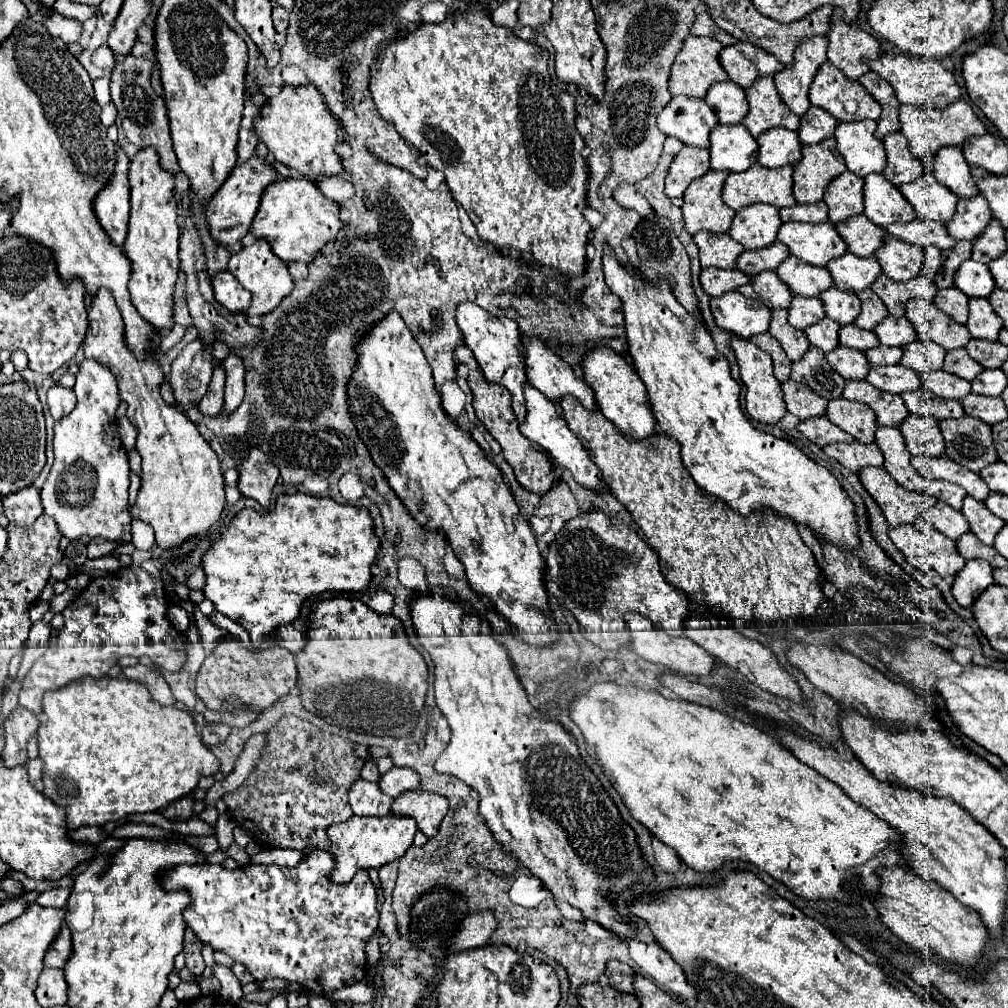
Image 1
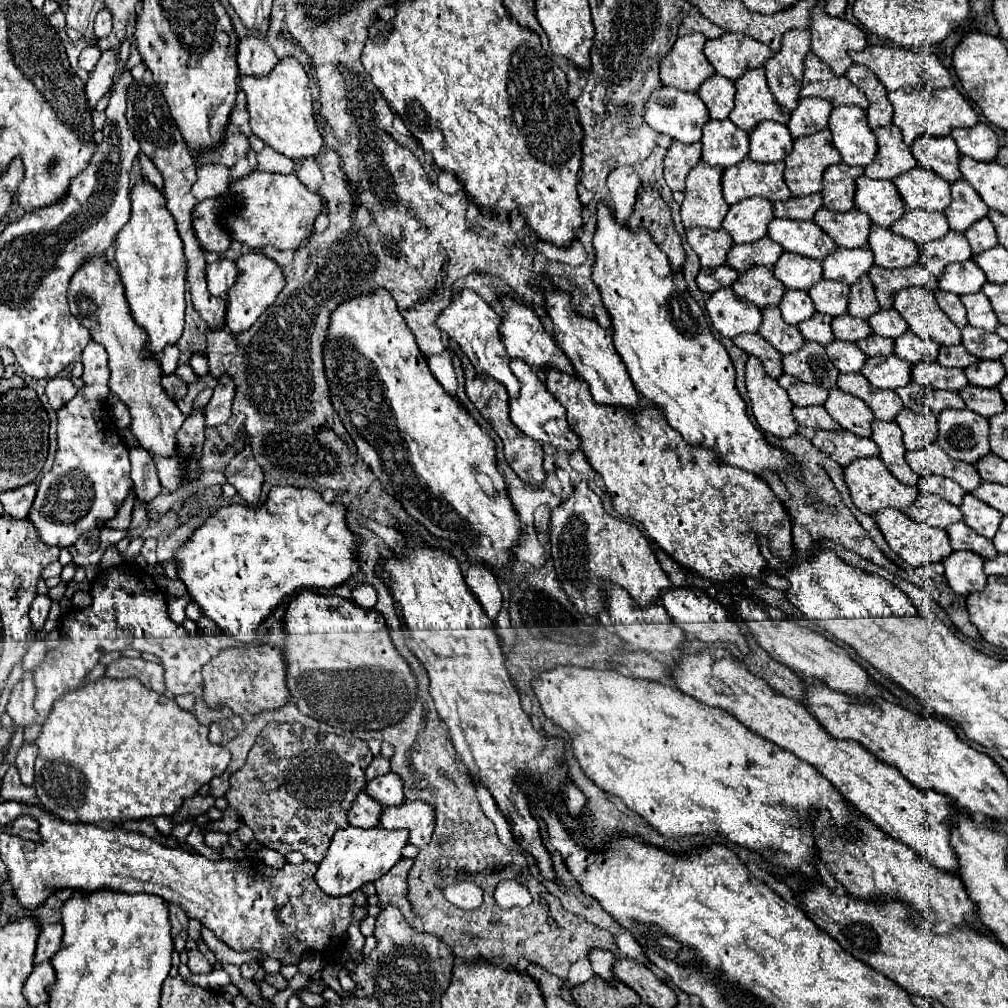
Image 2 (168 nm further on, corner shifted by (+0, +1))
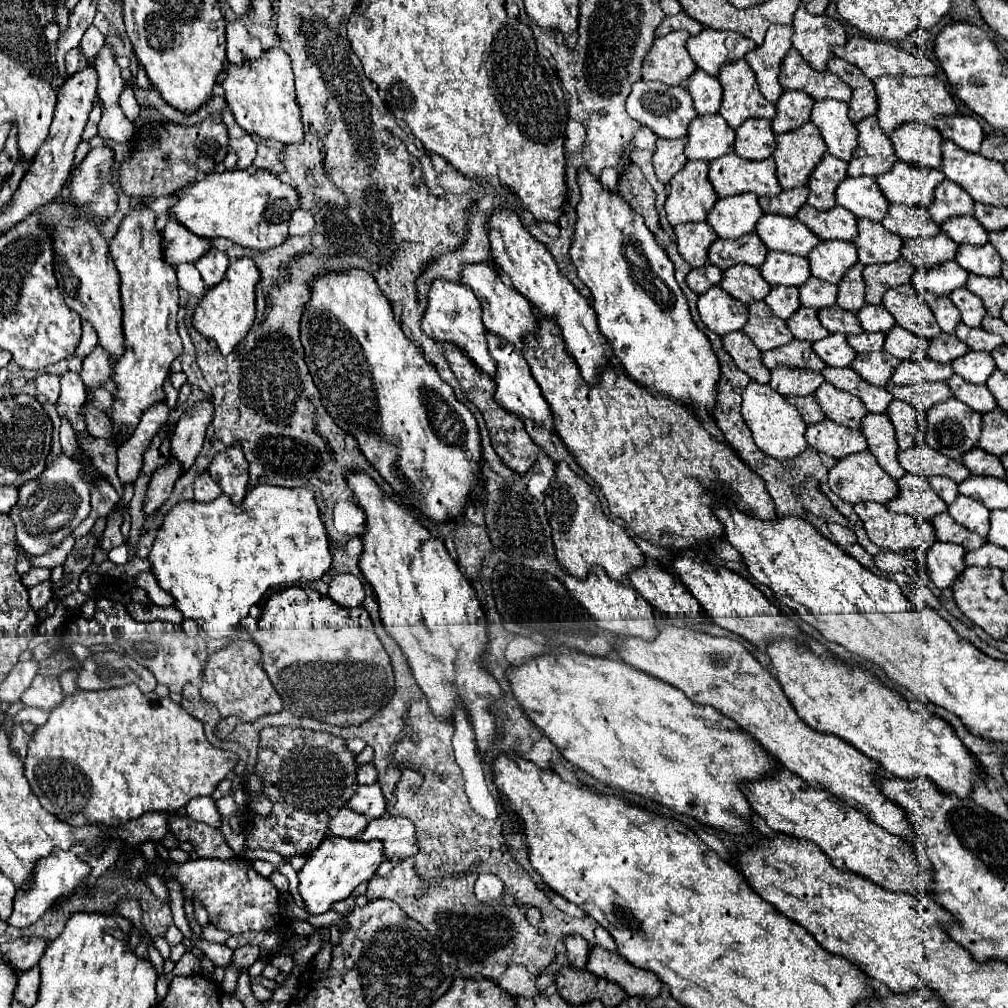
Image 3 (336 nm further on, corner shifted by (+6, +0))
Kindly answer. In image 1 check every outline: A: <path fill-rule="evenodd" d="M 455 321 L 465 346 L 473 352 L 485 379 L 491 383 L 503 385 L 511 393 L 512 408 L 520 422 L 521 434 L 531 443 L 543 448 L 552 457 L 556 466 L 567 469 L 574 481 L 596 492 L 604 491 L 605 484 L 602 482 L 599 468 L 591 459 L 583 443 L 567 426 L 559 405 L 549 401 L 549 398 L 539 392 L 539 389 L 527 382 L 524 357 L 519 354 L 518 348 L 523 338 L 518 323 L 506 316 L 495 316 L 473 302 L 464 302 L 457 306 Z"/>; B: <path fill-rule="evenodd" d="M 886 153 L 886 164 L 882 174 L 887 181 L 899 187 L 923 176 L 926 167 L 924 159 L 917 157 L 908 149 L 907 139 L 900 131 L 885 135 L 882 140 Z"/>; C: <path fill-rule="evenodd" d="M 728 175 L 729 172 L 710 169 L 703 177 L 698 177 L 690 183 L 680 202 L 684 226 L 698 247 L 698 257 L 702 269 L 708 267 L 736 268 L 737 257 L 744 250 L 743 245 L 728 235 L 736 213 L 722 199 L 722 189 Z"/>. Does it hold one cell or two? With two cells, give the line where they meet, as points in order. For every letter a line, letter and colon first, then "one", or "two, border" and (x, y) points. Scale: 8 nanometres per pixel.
A: two, border (526, 381), (522, 385), (525, 414), (521, 422)
B: one
C: two, border (727, 233), (699, 230), (691, 235)

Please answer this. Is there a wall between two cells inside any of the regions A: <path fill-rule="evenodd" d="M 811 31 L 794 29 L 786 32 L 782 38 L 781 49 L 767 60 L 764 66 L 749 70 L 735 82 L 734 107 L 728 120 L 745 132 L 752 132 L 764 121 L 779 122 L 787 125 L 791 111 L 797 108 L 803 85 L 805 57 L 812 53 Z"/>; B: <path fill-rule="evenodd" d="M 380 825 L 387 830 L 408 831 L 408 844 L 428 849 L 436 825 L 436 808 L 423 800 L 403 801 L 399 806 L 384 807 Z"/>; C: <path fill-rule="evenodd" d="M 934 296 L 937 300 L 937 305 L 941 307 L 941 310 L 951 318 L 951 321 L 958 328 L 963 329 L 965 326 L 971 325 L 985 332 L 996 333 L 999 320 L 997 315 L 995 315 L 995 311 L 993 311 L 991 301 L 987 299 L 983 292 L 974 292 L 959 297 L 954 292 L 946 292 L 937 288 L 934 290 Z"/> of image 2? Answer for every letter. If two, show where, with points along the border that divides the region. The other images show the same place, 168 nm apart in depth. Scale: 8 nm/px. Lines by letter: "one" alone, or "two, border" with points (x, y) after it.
A: two, border (764, 66), (766, 84), (772, 95), (779, 104), (790, 111)
B: one
C: two, border (960, 296), (965, 310), (968, 324)

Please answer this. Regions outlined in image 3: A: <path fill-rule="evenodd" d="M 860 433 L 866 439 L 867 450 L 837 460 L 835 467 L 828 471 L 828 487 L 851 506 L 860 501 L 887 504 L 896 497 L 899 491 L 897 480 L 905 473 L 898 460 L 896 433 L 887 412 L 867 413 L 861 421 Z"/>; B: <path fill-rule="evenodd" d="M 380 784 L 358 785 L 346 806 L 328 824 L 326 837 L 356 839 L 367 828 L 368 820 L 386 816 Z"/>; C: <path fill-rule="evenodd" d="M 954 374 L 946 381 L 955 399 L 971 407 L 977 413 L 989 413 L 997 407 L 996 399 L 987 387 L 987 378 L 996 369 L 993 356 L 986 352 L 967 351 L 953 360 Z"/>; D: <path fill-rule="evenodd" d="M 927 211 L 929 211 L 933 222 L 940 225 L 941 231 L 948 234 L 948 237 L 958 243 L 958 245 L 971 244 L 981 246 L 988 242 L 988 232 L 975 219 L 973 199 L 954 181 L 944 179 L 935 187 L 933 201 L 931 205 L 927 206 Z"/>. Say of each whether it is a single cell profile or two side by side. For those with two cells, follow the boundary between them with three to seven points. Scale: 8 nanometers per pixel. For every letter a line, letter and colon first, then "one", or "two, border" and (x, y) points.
A: two, border (867, 450), (873, 455), (876, 462), (896, 480)
B: two, border (345, 806), (348, 806), (357, 813), (363, 814), (368, 819)
C: two, border (954, 374), (960, 375), (969, 382), (985, 384)
D: two, border (973, 215), (953, 216), (940, 225)

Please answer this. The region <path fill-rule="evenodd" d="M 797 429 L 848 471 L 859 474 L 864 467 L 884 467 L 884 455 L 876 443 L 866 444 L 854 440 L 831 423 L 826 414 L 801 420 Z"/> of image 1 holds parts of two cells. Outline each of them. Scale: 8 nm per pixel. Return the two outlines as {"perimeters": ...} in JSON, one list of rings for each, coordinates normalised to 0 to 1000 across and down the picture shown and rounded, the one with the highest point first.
{"perimeters":[[[[819,411],[795,417],[791,426],[812,443],[818,443],[818,441],[830,438],[844,439],[847,437],[836,426],[824,420]]],[[[846,437],[844,439],[824,439],[815,443],[828,458],[832,458],[838,465],[852,470],[857,463],[877,463],[877,451],[869,439],[853,439]]]]}

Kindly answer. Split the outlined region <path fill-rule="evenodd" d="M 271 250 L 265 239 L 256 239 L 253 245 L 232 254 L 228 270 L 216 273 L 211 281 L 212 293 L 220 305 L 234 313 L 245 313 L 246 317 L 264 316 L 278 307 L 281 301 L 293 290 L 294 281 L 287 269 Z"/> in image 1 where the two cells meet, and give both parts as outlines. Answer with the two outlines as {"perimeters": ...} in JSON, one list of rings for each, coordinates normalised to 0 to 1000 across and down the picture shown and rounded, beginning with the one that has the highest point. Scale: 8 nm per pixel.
{"perimeters":[[[[254,237],[251,243],[230,252],[226,261],[226,269],[235,276],[241,286],[250,293],[249,302],[243,310],[244,314],[262,313],[276,305],[279,299],[291,288],[292,279],[285,267],[285,262],[279,259],[269,248],[263,237]]],[[[226,269],[214,271],[209,279],[210,291],[218,303],[232,311],[243,311],[249,302],[250,293],[241,286],[235,276]]]]}

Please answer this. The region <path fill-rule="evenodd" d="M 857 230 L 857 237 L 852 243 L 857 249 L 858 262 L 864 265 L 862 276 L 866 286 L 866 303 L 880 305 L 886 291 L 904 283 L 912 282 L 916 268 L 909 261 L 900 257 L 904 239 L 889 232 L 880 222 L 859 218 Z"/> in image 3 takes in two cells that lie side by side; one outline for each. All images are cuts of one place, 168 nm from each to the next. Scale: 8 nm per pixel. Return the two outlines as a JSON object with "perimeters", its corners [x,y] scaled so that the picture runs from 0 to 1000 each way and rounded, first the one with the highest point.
{"perimeters":[[[[852,216],[850,228],[845,241],[850,247],[852,261],[862,264],[892,257],[897,237],[882,230],[873,220]]],[[[893,254],[890,259],[885,259],[885,261],[857,264],[855,274],[859,284],[859,301],[875,302],[879,289],[897,281],[905,280],[908,270],[908,264]]]]}

